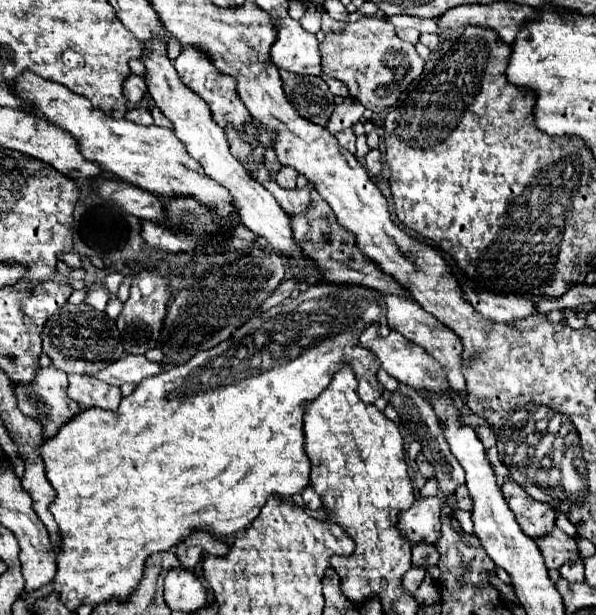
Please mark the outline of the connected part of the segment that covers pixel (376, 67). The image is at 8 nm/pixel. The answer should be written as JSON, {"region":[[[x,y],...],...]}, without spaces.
{"region":[[[360,17],[356,23],[348,23],[340,33],[328,33],[320,43],[320,51],[324,73],[346,83],[350,95],[374,113],[392,107],[400,93],[424,69],[424,59],[416,53],[412,43],[396,37],[388,17]]]}

